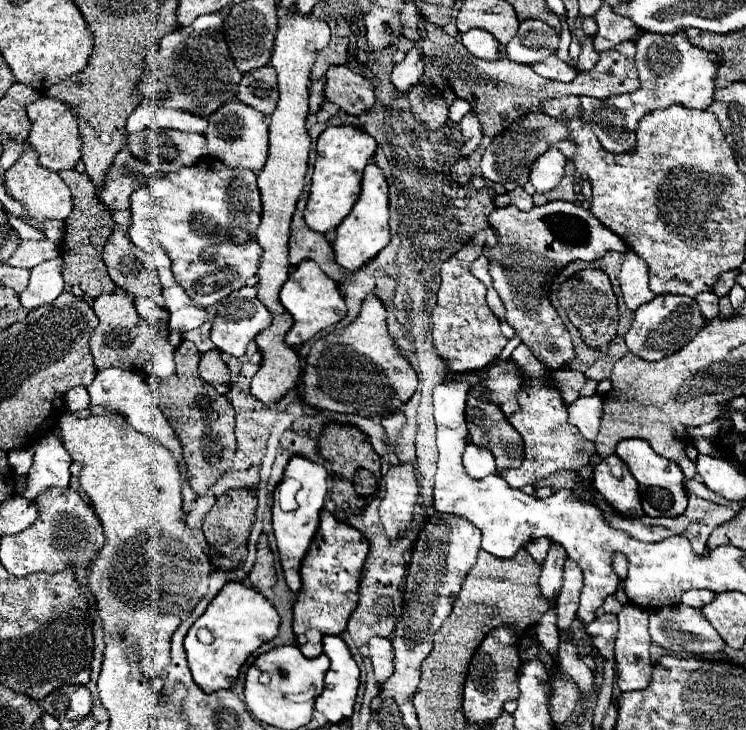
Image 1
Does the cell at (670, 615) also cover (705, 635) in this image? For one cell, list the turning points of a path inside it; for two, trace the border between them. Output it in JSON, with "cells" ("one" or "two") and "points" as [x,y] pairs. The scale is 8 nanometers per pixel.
{"cells":"one","points":[[705,633]]}

